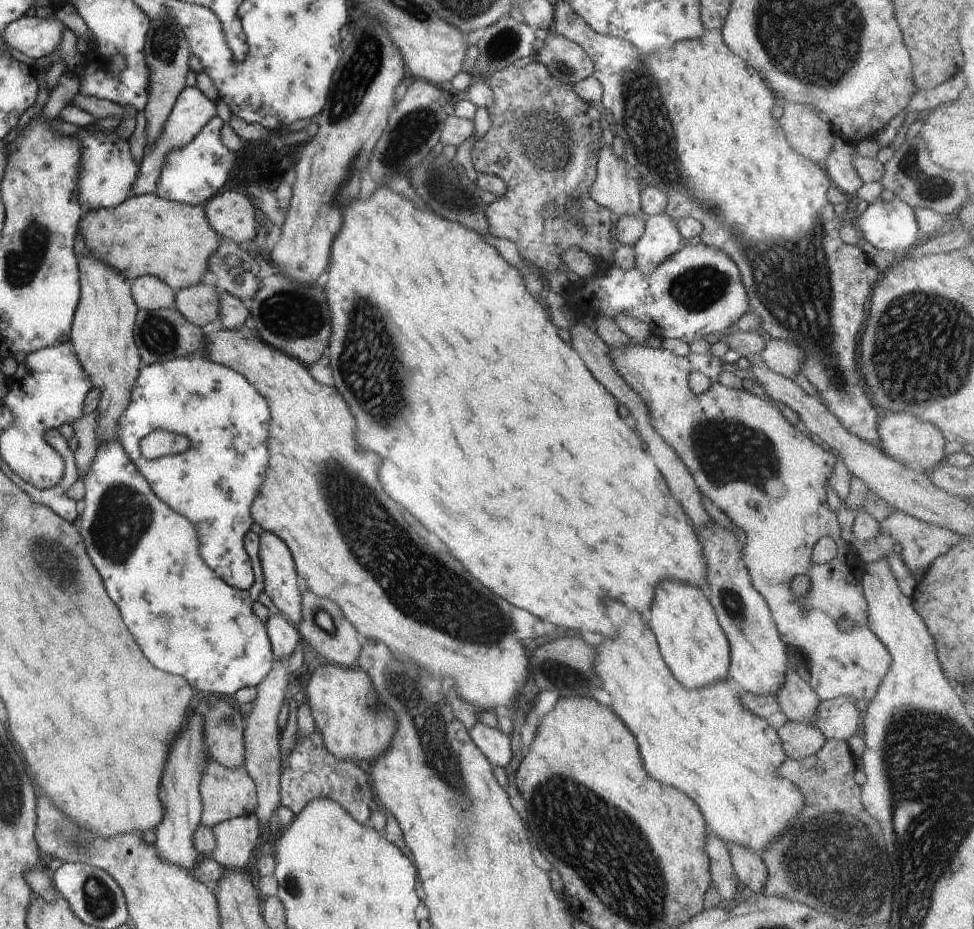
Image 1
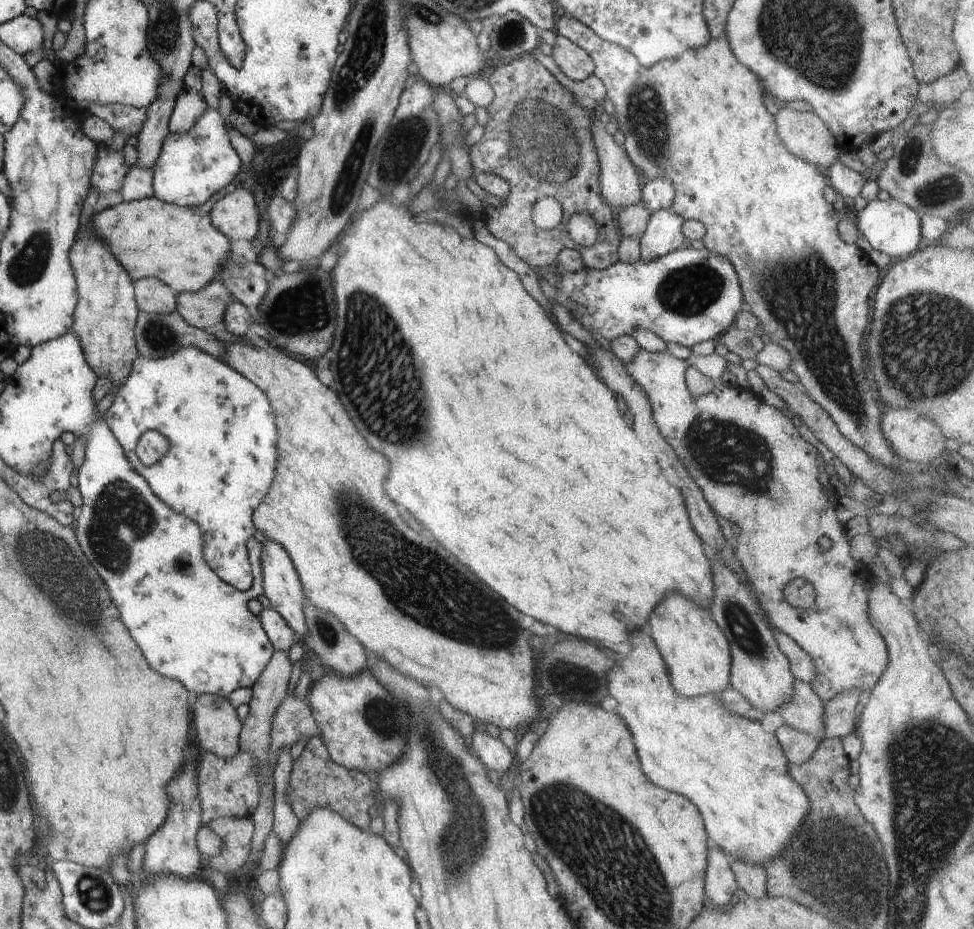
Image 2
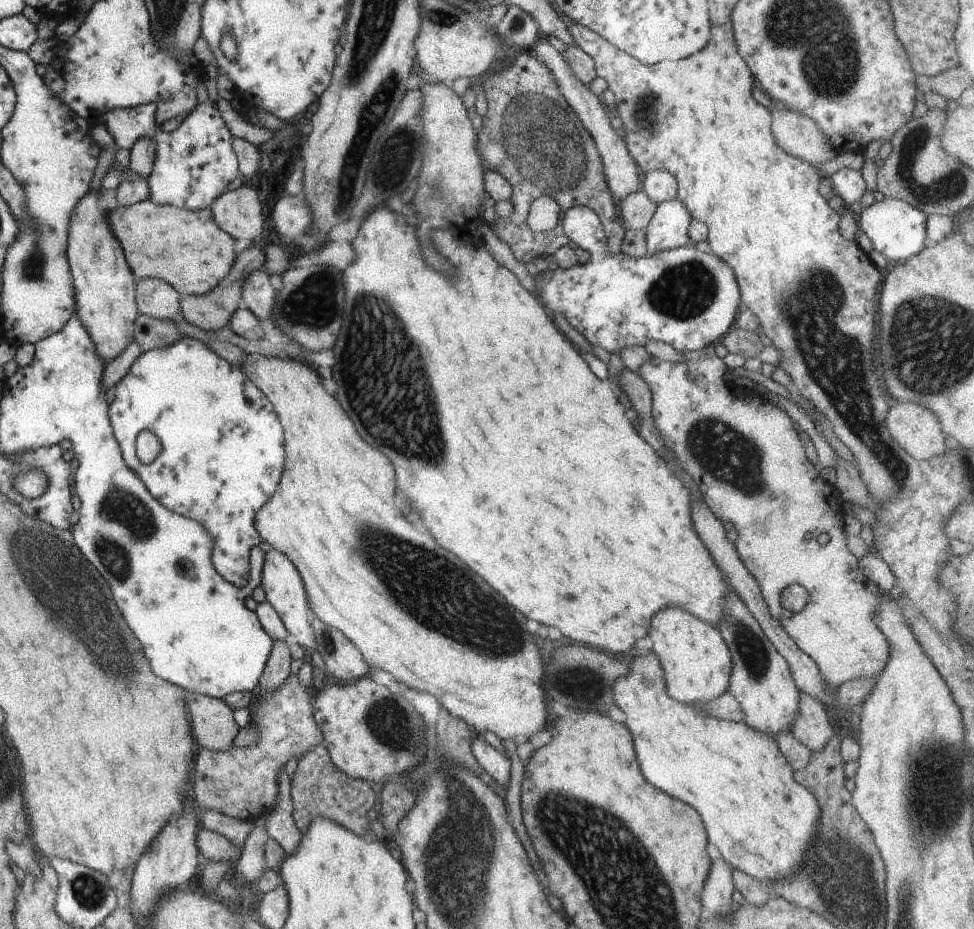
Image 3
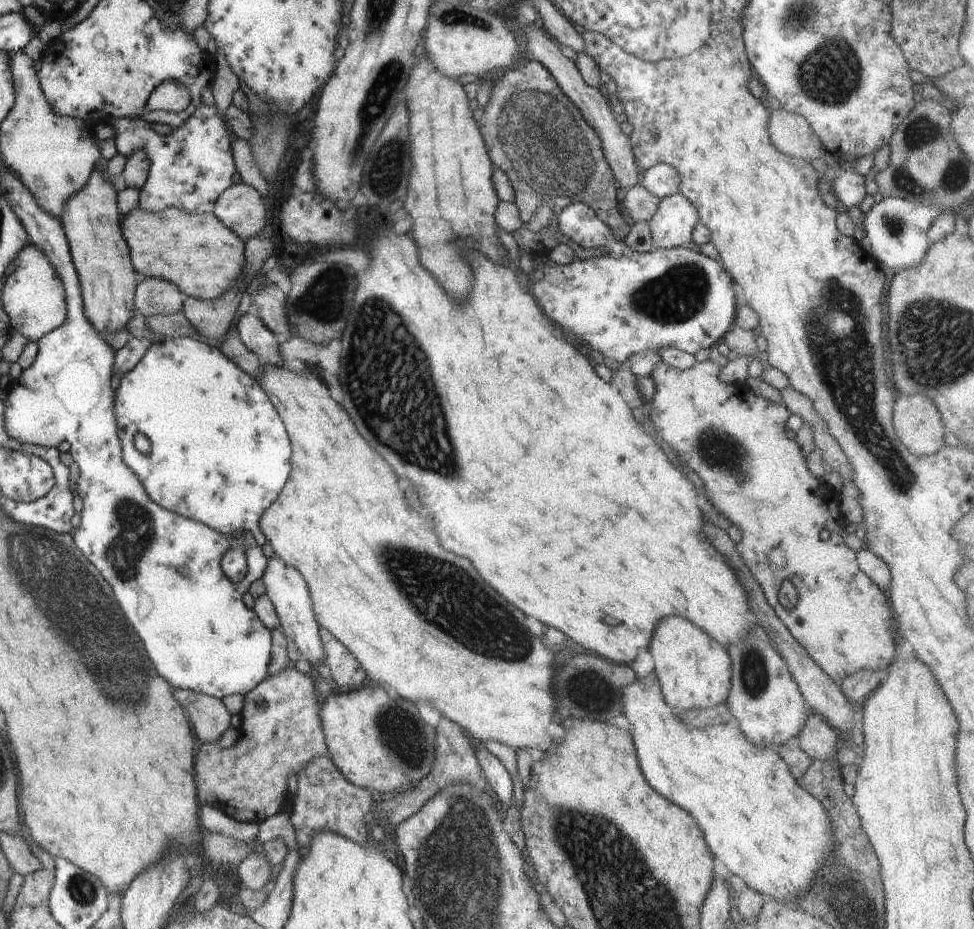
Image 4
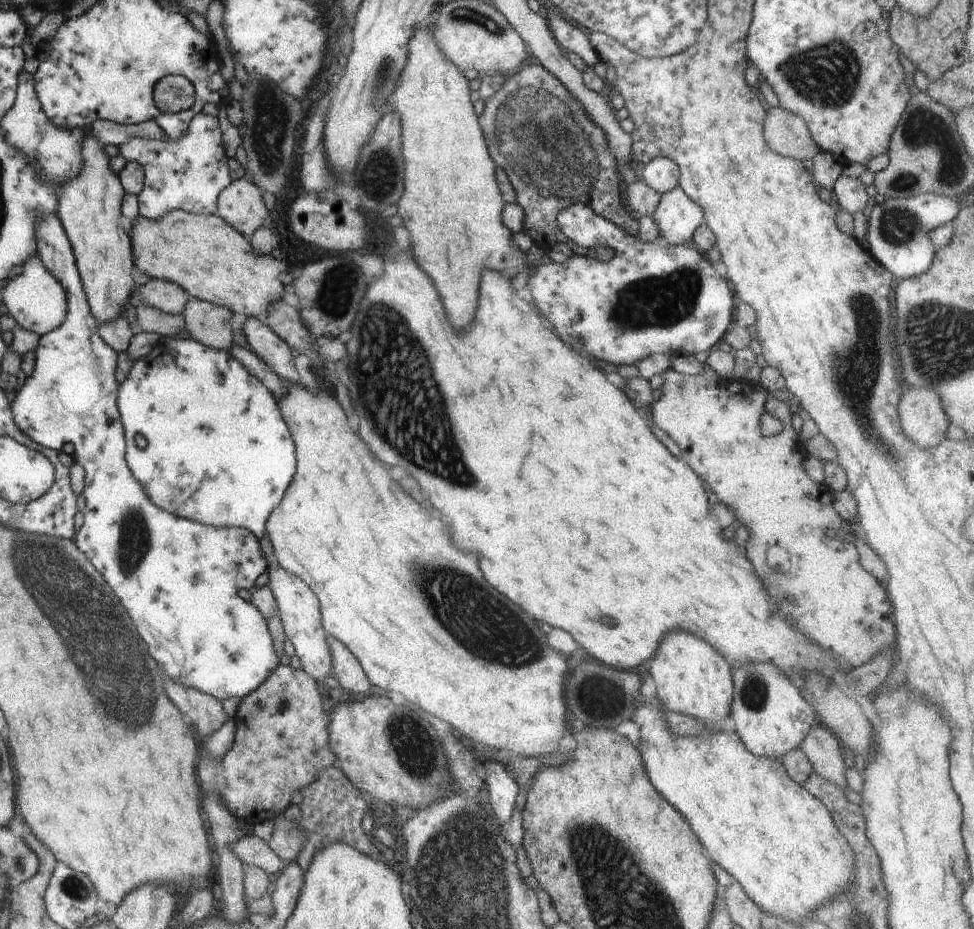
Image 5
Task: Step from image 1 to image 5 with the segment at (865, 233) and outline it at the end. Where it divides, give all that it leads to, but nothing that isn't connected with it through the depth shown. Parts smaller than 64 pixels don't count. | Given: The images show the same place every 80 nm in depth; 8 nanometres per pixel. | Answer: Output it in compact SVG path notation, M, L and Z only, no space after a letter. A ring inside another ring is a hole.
M935 194L907 199L885 199L875 205L867 217L868 251L896 278L905 279L923 273L932 264L937 249L931 243L929 232L957 217L958 200Z

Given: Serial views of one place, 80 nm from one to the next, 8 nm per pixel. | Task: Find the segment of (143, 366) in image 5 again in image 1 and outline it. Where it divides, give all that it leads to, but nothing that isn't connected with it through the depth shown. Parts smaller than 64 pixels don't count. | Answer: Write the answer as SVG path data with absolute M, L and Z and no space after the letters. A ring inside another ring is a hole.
M200 352L189 353L166 362L151 365L143 363L131 391L130 404L119 421L121 430L117 436L118 442L146 479L152 492L196 527L199 553L208 568L227 585L243 591L247 591L255 581L250 558L244 549L244 535L250 531L254 522L250 504L262 484L262 476L268 464L264 440L268 438L270 412L266 404L266 399L258 389L239 372L207 359ZM155 430L188 436L189 449L176 456L146 459L140 453L140 440Z

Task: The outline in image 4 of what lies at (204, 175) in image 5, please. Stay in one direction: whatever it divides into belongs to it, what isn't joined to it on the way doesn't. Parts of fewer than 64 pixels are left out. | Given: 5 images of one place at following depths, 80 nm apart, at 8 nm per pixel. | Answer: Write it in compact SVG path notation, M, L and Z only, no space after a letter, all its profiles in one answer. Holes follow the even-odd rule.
M201 104L185 124L167 135L153 131L151 122L142 118L118 119L110 126L115 132L113 139L118 153L127 157L138 149L146 151L150 168L139 192L139 206L148 212L176 207L195 215L212 213L217 198L234 185L232 176L237 168L231 152L231 140L214 105Z

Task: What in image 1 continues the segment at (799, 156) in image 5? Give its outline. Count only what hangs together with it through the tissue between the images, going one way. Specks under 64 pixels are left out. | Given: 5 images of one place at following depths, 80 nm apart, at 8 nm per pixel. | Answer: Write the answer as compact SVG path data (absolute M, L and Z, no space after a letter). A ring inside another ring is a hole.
M786 102L786 106L782 107L784 108L784 116L780 118L780 126L782 126L790 146L817 165L823 164L836 138L831 126L818 117L818 112L808 105Z

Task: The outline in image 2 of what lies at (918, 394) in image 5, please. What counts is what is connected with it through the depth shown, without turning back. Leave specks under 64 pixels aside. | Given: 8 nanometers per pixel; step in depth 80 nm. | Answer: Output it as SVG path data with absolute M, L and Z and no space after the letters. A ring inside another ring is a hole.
M914 410L883 412L880 424L890 448L901 459L929 464L946 452L942 429Z

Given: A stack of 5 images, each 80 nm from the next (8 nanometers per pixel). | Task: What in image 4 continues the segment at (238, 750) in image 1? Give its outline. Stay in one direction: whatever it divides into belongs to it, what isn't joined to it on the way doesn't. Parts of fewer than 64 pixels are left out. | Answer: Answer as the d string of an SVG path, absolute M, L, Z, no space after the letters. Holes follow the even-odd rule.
M188 689L172 690L172 694L185 710L200 742L219 742L232 718L222 700Z

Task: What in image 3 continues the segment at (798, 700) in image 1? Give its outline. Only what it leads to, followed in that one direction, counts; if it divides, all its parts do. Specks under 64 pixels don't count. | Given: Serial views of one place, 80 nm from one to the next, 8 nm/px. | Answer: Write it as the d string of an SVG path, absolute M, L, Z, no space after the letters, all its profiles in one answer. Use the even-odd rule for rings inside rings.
M801 691L798 710L793 716L790 731L811 752L824 748L833 737L834 728L830 725L826 711L821 702Z

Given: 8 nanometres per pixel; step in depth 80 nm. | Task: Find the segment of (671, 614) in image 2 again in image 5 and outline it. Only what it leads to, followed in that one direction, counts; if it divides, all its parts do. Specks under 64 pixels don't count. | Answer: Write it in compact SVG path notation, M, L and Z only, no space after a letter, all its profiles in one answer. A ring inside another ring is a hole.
M684 630L666 634L658 644L654 658L650 660L649 671L656 684L656 696L660 700L661 708L696 717L703 722L706 731L724 731L722 723L724 718L729 716L734 692L732 670L726 659L705 640L702 640L702 637L694 636Z

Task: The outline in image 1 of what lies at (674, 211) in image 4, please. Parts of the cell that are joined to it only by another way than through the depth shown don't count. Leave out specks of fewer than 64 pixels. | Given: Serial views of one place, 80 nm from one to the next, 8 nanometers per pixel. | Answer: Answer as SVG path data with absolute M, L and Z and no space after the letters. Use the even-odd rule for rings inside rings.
M665 212L646 217L644 232L633 246L635 268L642 276L650 276L682 248L682 237L674 220Z

